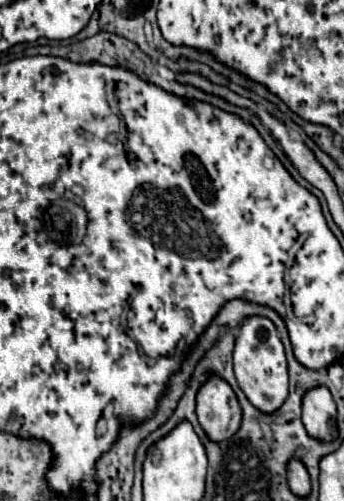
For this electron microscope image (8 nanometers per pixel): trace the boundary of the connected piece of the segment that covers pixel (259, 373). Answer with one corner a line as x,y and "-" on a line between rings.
249,317
243,321
235,343
233,365
235,365
237,383
245,393
245,397
249,399
249,403
255,409
263,411
265,415
273,415
275,411
279,411
279,407
285,403
289,395
289,377
287,377
287,359
283,343
277,335
275,325
269,319

